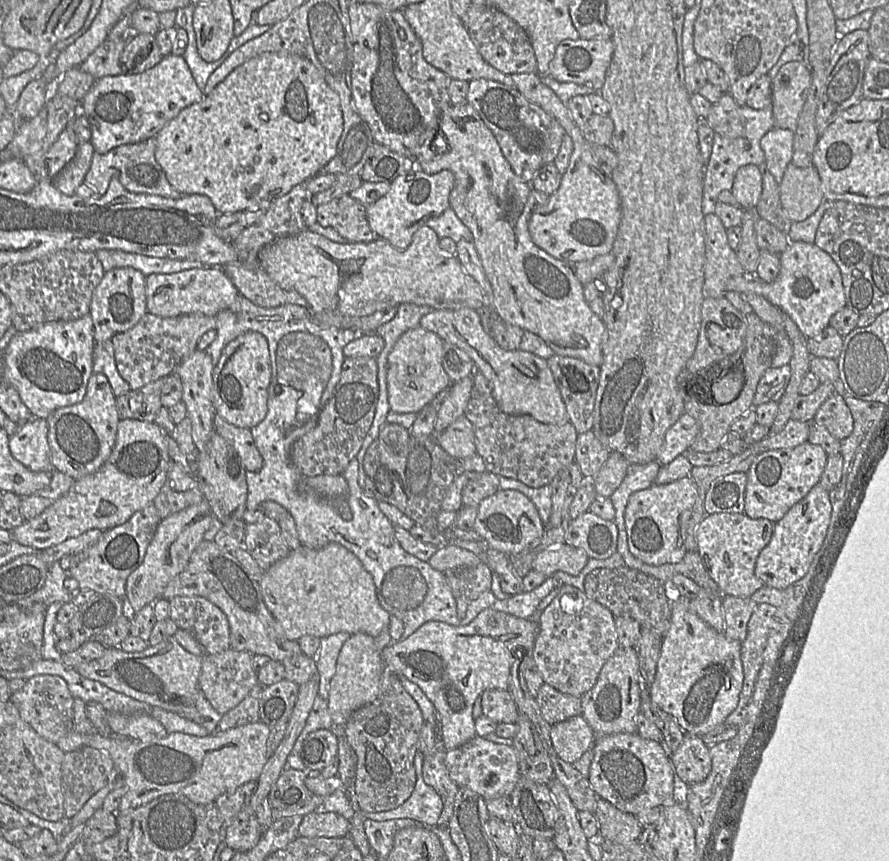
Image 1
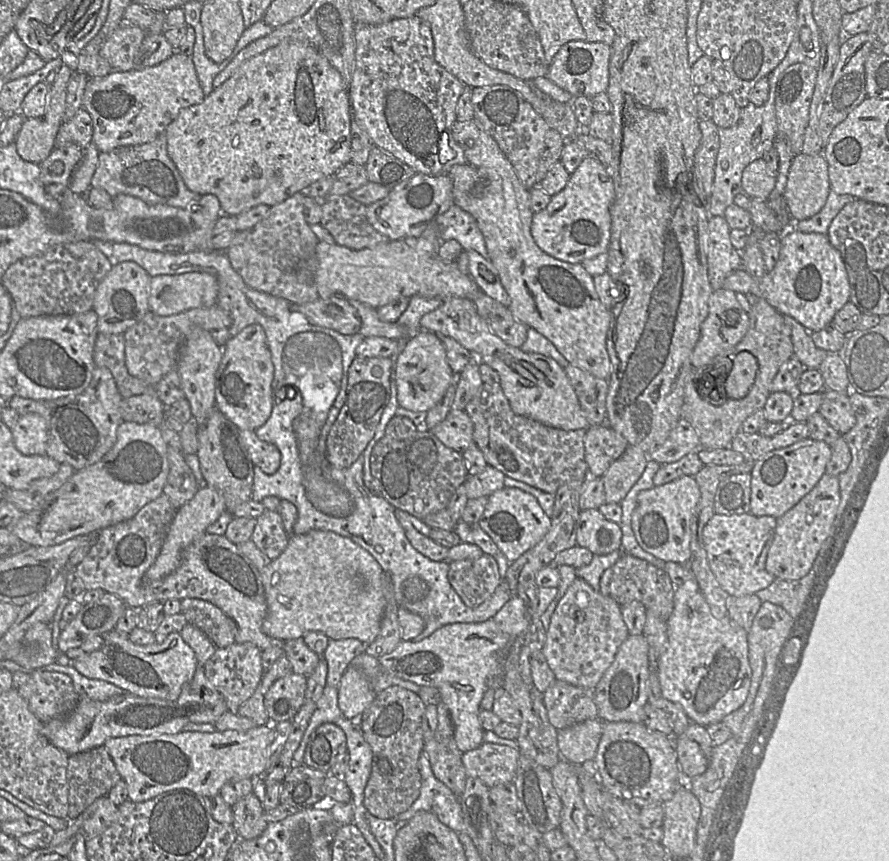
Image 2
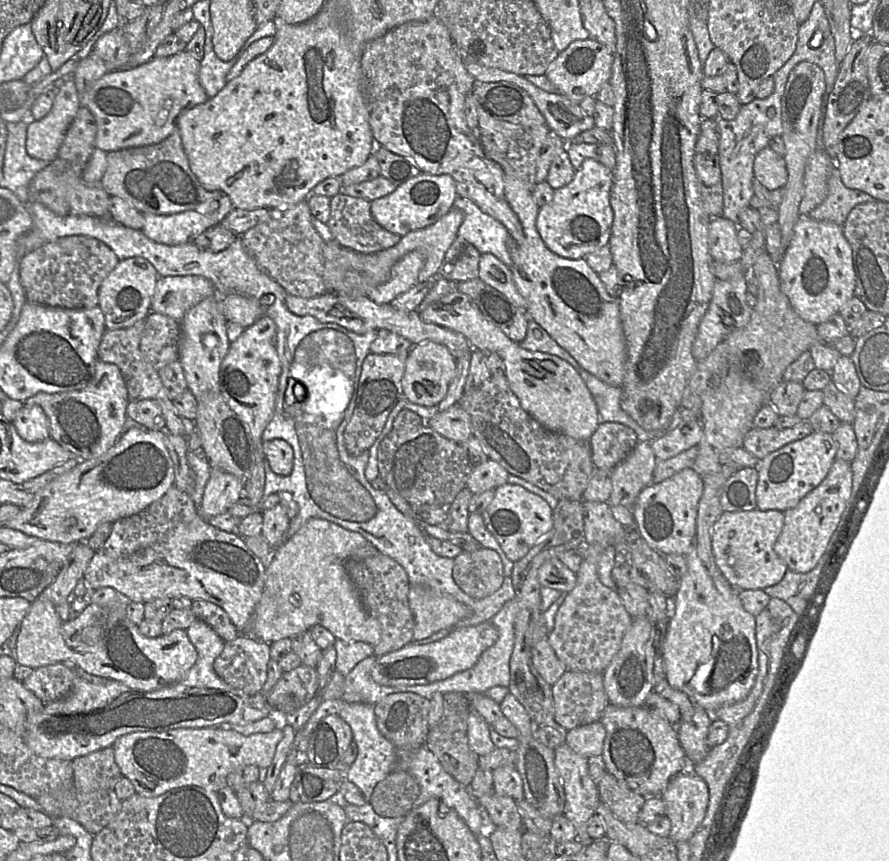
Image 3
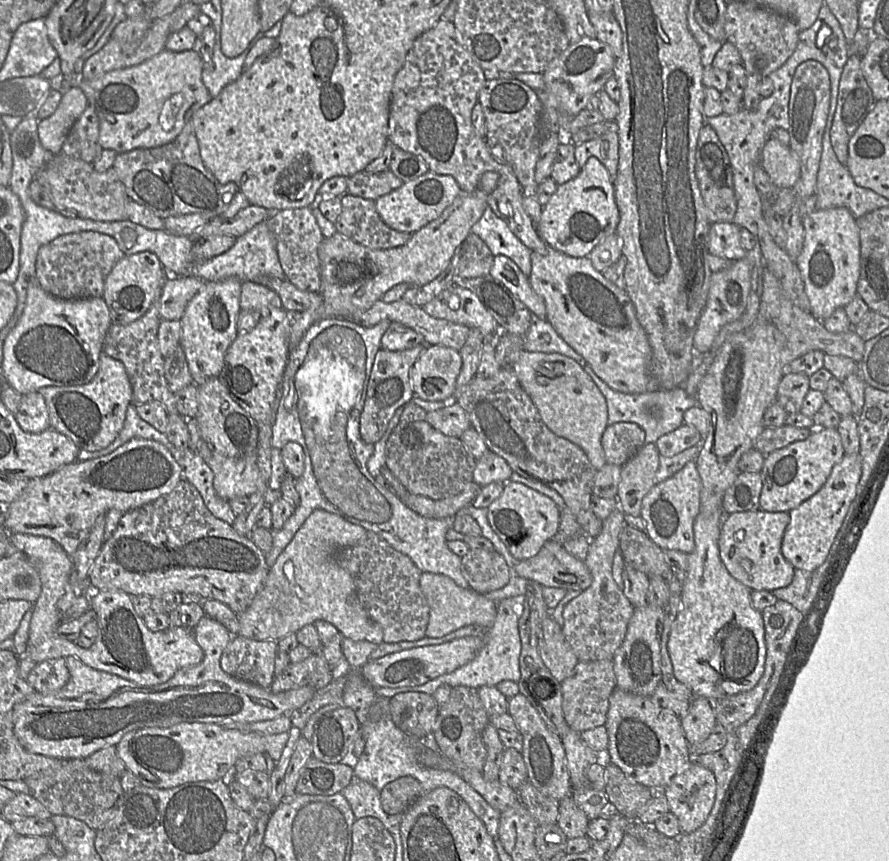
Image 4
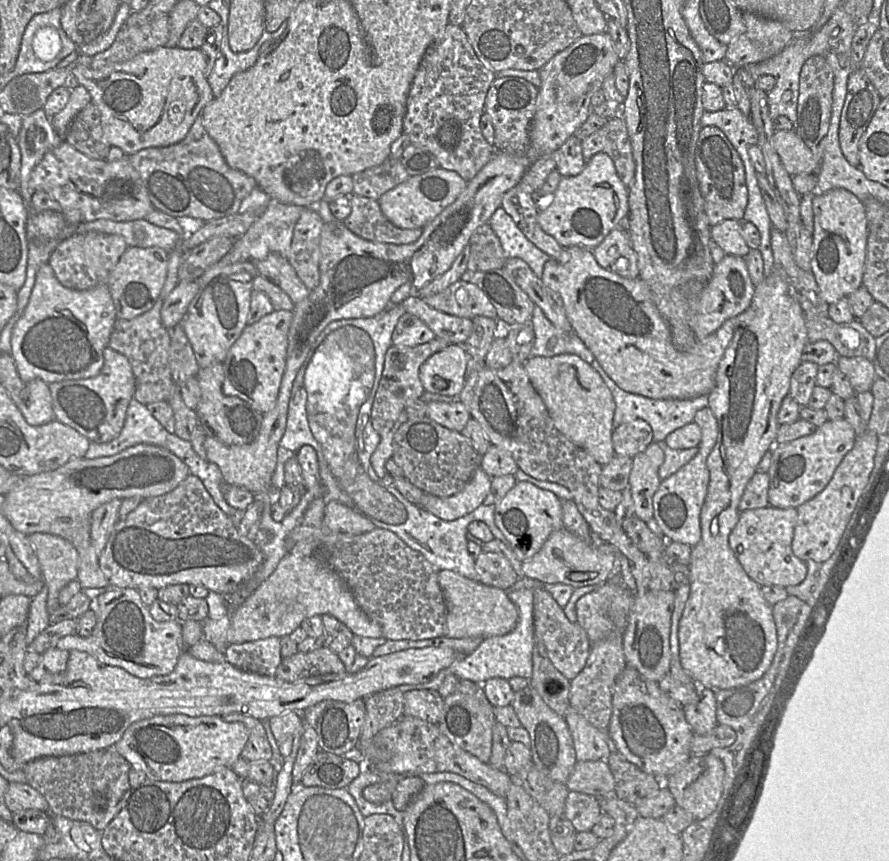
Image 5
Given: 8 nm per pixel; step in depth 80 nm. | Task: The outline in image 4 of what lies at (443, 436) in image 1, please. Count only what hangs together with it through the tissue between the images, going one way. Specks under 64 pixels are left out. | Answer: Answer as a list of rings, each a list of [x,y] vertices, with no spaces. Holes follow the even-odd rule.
[[[456,399],[442,409],[426,413],[425,420],[442,434],[456,438],[460,438],[471,426],[468,414]]]

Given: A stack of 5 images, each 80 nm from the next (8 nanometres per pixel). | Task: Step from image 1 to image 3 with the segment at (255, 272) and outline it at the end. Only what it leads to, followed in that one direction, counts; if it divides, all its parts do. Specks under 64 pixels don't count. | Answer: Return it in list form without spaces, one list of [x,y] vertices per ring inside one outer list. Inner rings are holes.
[[[307,202],[269,210],[265,220],[238,237],[247,254],[260,271],[290,295],[314,298],[326,293],[323,280],[325,242],[313,226]]]

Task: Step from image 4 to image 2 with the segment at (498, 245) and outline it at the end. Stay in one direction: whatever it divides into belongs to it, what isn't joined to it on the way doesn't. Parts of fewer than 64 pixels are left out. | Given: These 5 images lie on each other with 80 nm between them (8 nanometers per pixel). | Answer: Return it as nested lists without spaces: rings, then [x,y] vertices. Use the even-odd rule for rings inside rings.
[[[452,204],[450,208],[433,221],[433,230],[436,231],[440,242],[456,240],[465,251],[476,251],[487,258],[487,249],[482,232],[480,231],[474,217],[459,206]]]

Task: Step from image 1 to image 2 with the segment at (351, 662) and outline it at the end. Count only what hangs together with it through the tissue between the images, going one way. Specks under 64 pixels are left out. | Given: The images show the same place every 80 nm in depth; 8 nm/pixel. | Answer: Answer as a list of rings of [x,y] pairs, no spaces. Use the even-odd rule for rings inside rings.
[[[352,663],[338,685],[338,706],[345,718],[359,718],[377,696],[368,679]]]

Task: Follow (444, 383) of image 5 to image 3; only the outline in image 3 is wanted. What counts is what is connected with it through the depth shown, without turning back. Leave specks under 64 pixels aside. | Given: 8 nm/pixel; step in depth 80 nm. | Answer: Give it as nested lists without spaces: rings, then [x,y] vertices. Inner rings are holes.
[[[435,342],[414,345],[405,360],[405,372],[401,382],[404,398],[420,406],[437,406],[445,398],[456,369],[457,360],[444,345]]]

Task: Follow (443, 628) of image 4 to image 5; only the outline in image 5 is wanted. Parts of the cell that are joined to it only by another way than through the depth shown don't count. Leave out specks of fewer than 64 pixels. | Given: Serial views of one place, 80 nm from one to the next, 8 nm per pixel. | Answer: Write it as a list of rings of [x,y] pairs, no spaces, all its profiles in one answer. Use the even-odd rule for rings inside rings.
[[[442,570],[439,585],[446,604],[446,629],[443,637],[468,638],[501,636],[517,625],[519,613],[506,590],[482,584],[452,570]]]

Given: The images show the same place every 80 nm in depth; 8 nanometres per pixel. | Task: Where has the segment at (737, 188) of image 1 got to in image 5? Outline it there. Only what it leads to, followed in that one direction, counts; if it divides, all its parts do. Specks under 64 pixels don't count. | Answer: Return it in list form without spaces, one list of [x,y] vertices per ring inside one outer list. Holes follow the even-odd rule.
[[[794,129],[775,132],[772,137],[772,145],[782,165],[792,177],[818,172],[821,160],[814,156]]]

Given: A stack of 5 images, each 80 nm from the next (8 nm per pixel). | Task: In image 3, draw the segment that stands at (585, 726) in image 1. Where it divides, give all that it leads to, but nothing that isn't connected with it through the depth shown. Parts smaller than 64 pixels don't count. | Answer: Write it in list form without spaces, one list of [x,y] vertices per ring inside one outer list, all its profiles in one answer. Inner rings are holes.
[[[601,721],[567,731],[565,744],[577,754],[590,758],[601,757],[606,729]]]

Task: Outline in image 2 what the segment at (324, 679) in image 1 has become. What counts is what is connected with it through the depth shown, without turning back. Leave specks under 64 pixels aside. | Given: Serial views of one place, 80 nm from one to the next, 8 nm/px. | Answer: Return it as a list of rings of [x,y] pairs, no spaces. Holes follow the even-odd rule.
[[[356,638],[330,639],[322,657],[327,662],[326,686],[338,687],[340,679],[352,660],[365,653],[367,645]]]

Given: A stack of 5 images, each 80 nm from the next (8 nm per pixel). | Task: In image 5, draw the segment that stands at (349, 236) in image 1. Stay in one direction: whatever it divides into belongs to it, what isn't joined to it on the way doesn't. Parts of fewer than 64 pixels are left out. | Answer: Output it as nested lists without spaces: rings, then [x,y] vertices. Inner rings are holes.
[[[350,195],[351,212],[342,223],[358,237],[371,242],[409,244],[416,241],[423,228],[401,229],[390,223],[376,200]]]

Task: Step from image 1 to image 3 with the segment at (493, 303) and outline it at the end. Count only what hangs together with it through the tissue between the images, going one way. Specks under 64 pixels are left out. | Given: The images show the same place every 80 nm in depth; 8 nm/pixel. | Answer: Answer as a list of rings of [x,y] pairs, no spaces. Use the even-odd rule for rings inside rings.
[[[506,160],[498,162],[504,172],[504,195],[517,215],[524,234],[523,242],[513,242],[509,267],[518,292],[526,301],[526,313],[565,349],[587,372],[604,383],[620,387],[625,375],[626,342],[619,304],[605,289],[585,258],[572,260],[553,253],[536,228],[539,207],[530,190],[515,176]]]

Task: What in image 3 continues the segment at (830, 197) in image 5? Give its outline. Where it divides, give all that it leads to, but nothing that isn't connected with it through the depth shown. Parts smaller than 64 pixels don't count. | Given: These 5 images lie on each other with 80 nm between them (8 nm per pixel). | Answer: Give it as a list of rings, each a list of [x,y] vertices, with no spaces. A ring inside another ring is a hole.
[[[809,215],[801,216],[794,226],[792,238],[777,266],[782,292],[788,297],[794,310],[805,321],[819,325],[833,314],[838,313],[843,305],[854,297],[856,275],[853,251],[843,234],[842,225],[817,221]]]

